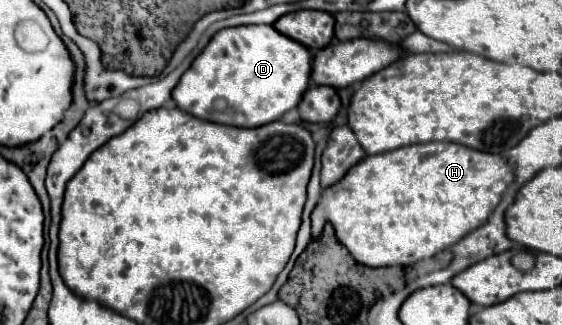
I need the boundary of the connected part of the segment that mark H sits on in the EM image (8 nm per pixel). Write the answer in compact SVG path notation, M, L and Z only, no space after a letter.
M421 143L393 149L389 153L365 155L353 165L341 181L321 191L321 197L311 213L313 235L319 237L325 223L331 223L337 241L349 247L353 259L369 267L413 265L421 259L457 243L469 231L481 227L495 205L501 201L503 191L513 181L509 163L501 155L481 153L457 143Z

